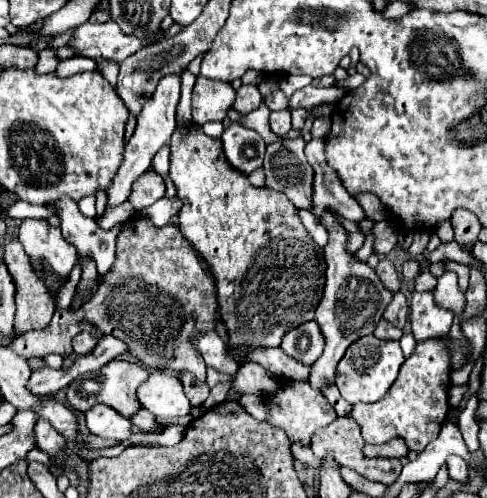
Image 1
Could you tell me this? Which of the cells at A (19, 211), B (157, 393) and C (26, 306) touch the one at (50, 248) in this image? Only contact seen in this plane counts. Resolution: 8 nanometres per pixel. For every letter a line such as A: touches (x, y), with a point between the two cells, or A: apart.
A: touches (34, 218)
B: apart
C: touches (29, 260)

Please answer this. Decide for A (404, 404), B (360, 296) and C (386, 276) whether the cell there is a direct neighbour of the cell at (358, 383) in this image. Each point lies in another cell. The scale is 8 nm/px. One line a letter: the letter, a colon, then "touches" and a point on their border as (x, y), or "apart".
A: touches (386, 393)
B: touches (344, 353)
C: apart

